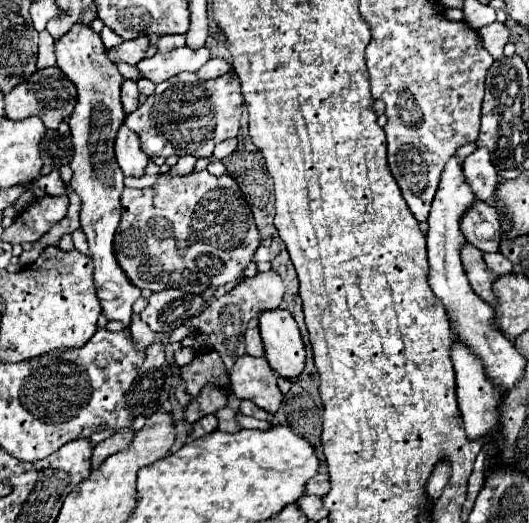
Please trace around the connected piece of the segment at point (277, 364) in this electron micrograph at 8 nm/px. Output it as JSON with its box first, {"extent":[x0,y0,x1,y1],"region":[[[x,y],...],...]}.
{"extent":[260,310,304,378],"region":[[[264,310],[260,316],[260,336],[266,350],[266,360],[278,376],[294,378],[304,370],[304,344],[300,330],[288,310]]]}

